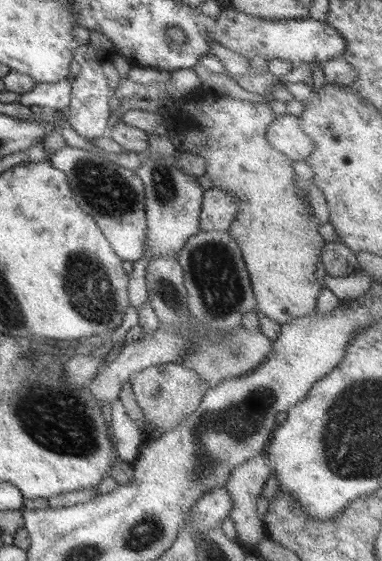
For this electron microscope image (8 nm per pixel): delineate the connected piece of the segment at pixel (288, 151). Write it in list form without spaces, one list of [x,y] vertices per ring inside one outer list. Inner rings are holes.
[[[293,115],[276,116],[266,131],[266,140],[294,162],[306,160],[314,152],[314,140],[302,132],[299,118]]]

